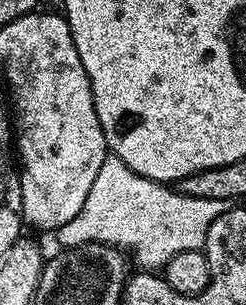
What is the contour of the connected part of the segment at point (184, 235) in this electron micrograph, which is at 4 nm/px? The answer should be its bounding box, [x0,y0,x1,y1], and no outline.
[55,155,226,271]

